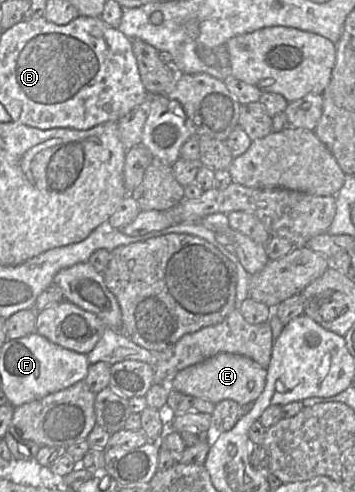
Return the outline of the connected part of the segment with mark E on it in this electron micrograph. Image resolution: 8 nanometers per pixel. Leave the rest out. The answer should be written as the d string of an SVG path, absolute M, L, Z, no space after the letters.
M218 353L178 372L172 380L174 390L216 404L230 399L241 406L252 406L266 384L267 370L256 361L239 354Z

